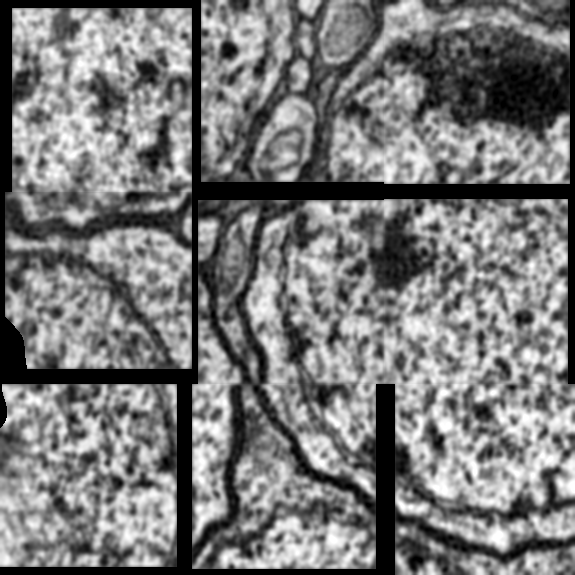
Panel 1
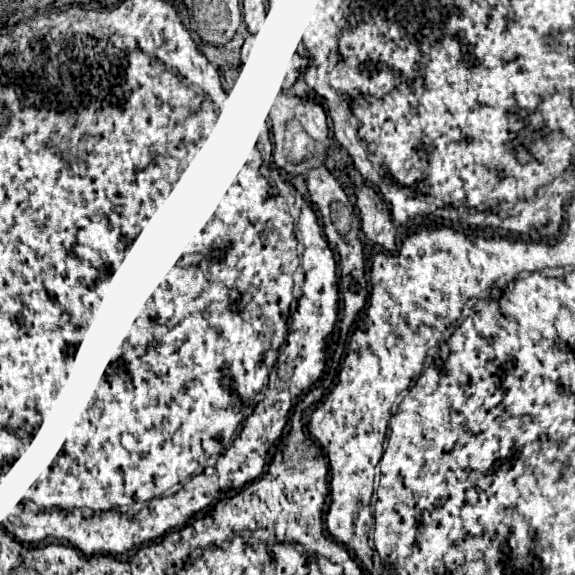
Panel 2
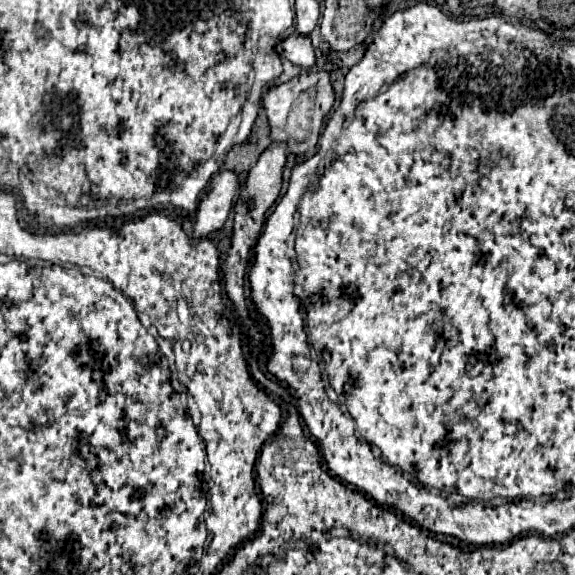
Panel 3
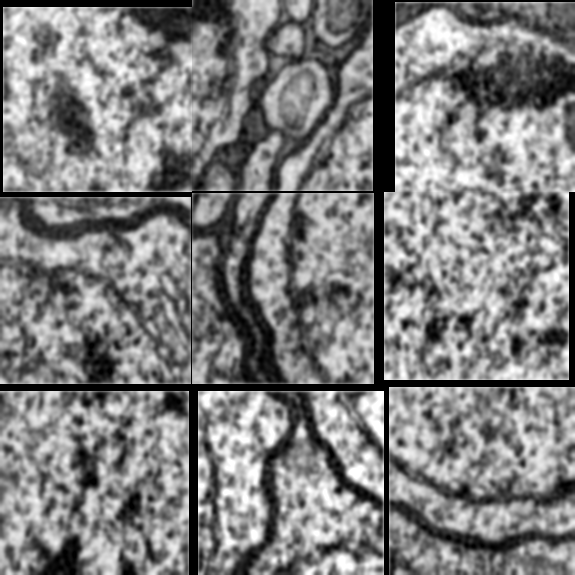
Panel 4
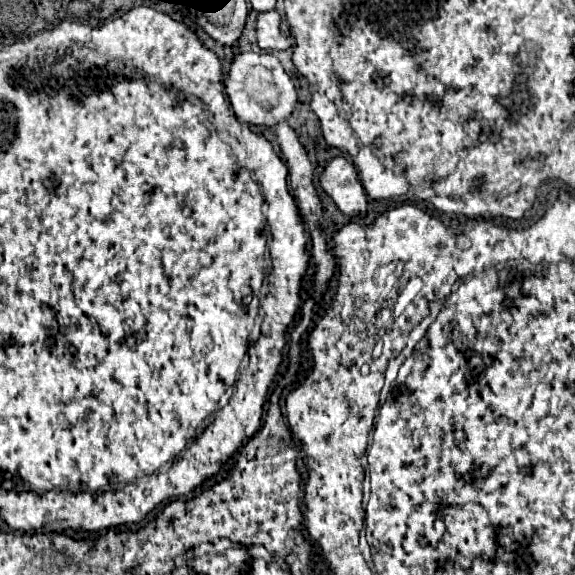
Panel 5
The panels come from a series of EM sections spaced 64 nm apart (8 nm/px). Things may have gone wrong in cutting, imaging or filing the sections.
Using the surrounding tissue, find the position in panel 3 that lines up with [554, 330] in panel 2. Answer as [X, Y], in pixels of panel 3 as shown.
[42, 316]

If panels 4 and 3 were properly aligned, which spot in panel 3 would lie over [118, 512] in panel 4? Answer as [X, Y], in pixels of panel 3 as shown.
[121, 505]

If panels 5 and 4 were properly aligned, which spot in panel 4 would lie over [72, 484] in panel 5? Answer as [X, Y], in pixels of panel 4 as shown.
[507, 487]

